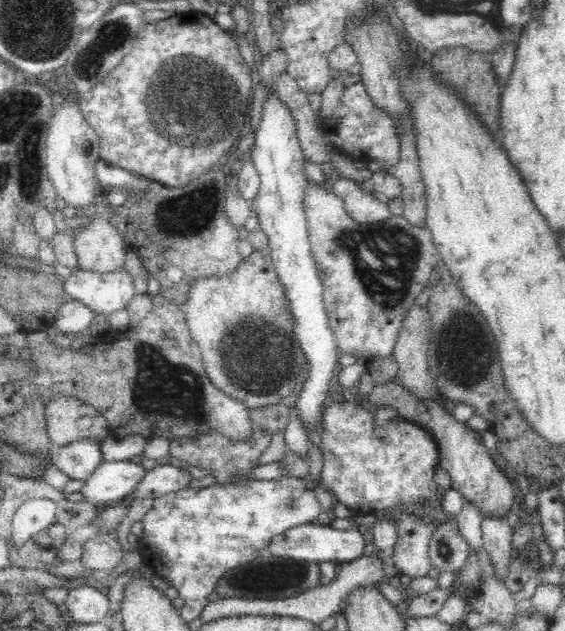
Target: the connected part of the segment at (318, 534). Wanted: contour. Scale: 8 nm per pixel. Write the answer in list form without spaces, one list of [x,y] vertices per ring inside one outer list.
[[[322,522],[302,524],[278,533],[264,547],[272,556],[295,559],[296,561],[308,561],[309,563],[322,563],[332,561],[334,563],[352,562],[362,556],[364,551],[364,537],[356,527],[348,530],[338,530],[332,525]]]

